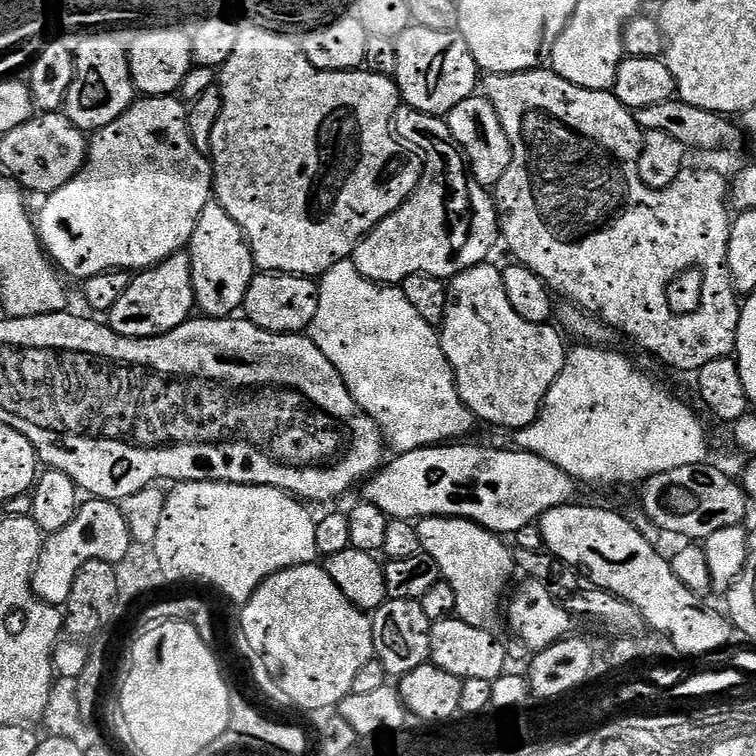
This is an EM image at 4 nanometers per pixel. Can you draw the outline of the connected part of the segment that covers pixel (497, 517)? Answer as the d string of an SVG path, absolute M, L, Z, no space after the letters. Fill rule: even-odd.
M449 442L435 448L419 448L401 452L389 459L374 476L363 485L363 499L378 506L389 518L419 522L429 516L447 516L458 520L473 520L483 528L497 534L515 534L523 527L535 525L548 510L573 503L577 499L577 481L567 476L558 466L530 454L508 448L479 448L472 442Z

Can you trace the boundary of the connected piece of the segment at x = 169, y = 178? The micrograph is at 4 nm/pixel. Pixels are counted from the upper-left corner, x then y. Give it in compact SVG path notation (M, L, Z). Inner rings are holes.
M175 95L140 98L131 104L117 120L110 122L110 126L100 129L91 137L88 145L88 156L84 160L80 173L74 178L70 178L70 182L66 182L66 186L47 193L45 200L48 201L41 206L40 216L38 212L40 242L44 245L45 252L48 253L57 269L65 277L73 276L77 282L86 281L91 276L97 276L103 272L127 270L136 274L145 268L153 268L155 264L161 264L176 252L183 252L187 249L190 238L194 234L194 226L198 226L198 214L202 214L202 210L213 199L213 196L212 165L209 157L205 153L199 152L190 138L188 108L185 101Z

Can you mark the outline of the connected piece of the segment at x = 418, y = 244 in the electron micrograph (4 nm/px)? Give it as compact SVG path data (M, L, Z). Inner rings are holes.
M401 106L396 110L394 132L405 145L407 145L406 143L413 144L413 146L416 147L422 155L424 155L424 177L420 180L420 188L418 184L418 187L415 191L413 191L409 200L404 203L401 208L394 210L394 214L390 214L382 222L378 222L378 226L371 228L367 236L365 236L364 239L357 244L356 250L352 253L350 259L356 264L358 274L362 274L365 280L373 280L374 283L385 286L403 285L404 280L406 278L410 278L411 276L433 276L434 278L447 282L451 280L453 276L462 274L474 266L485 263L485 261L491 257L488 255L491 254L492 247L495 246L496 240L498 244L498 237L502 232L502 224L498 219L496 201L493 193L489 191L489 189L482 187L480 184L475 183L470 179L470 169L466 163L466 157L464 153L456 147L456 139L454 138L454 134L450 134L450 126L448 125L447 119L438 116L431 116L422 110L414 110L413 108L409 108L407 106Z

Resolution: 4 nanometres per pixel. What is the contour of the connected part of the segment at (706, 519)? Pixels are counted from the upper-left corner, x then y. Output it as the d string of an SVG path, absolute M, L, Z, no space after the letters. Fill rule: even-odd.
M707 463L682 466L662 474L654 474L639 485L640 504L648 520L664 532L685 536L688 542L703 542L726 526L743 525L750 501L743 487L724 472L708 468Z

